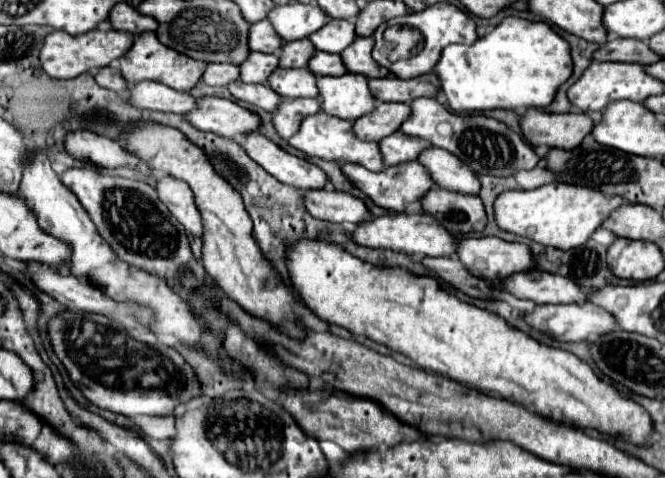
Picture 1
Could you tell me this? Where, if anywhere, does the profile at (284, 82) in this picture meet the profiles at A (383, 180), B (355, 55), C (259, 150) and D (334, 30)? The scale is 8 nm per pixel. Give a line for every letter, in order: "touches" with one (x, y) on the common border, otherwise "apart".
A: apart
B: apart
C: apart
D: apart

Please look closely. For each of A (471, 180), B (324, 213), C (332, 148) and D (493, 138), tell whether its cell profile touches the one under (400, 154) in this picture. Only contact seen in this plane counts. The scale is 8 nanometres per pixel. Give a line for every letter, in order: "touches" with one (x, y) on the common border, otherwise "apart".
A: touches (423, 151)
B: apart
C: touches (382, 154)
D: touches (417, 136)

